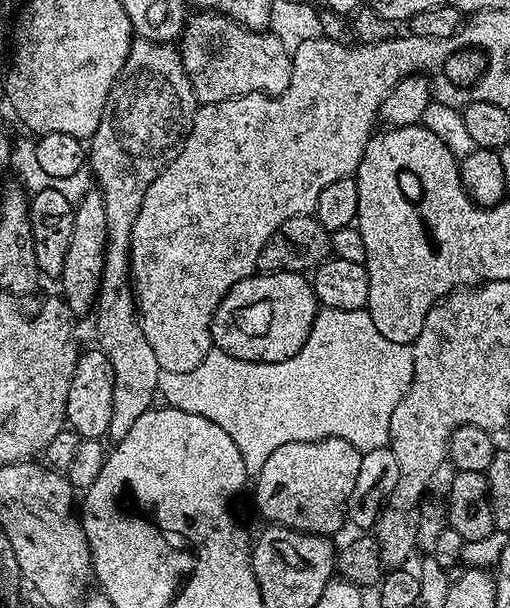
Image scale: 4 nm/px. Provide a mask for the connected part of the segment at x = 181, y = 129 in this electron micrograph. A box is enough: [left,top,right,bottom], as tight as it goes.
[87,39,199,443]

